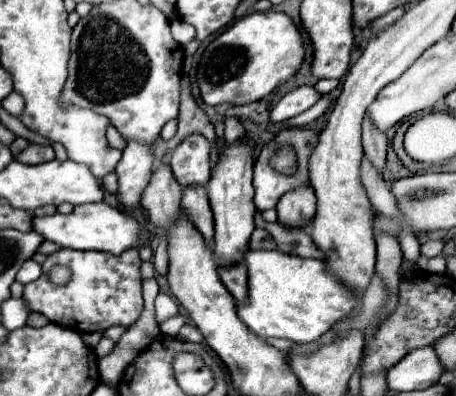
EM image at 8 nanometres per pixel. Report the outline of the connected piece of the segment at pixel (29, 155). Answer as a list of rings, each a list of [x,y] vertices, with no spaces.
[[[30,144],[22,154],[18,154],[18,160],[22,164],[42,164],[54,160],[54,150],[50,146],[40,146],[40,144]]]

